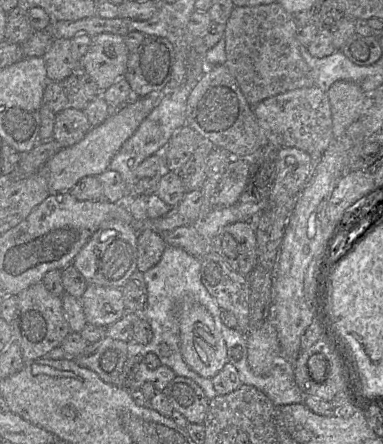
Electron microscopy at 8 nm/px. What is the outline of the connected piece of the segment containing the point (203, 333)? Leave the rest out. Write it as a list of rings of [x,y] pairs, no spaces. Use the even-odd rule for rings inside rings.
[[[181,302],[178,311],[180,350],[184,362],[198,375],[212,379],[228,362],[228,351],[208,310],[197,302]]]

